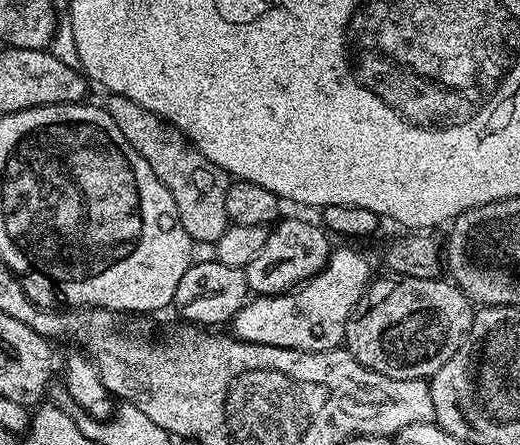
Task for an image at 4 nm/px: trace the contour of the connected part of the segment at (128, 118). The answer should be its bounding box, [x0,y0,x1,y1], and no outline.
[106,94,229,244]

